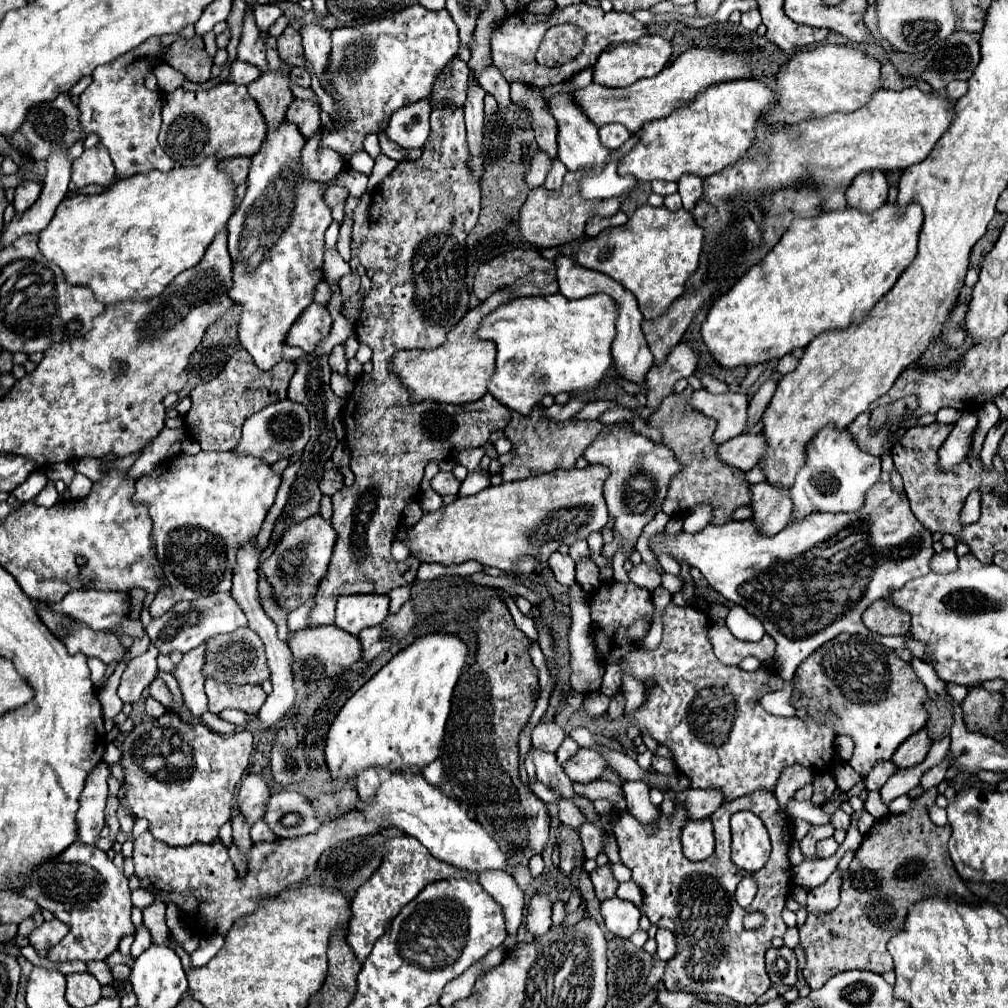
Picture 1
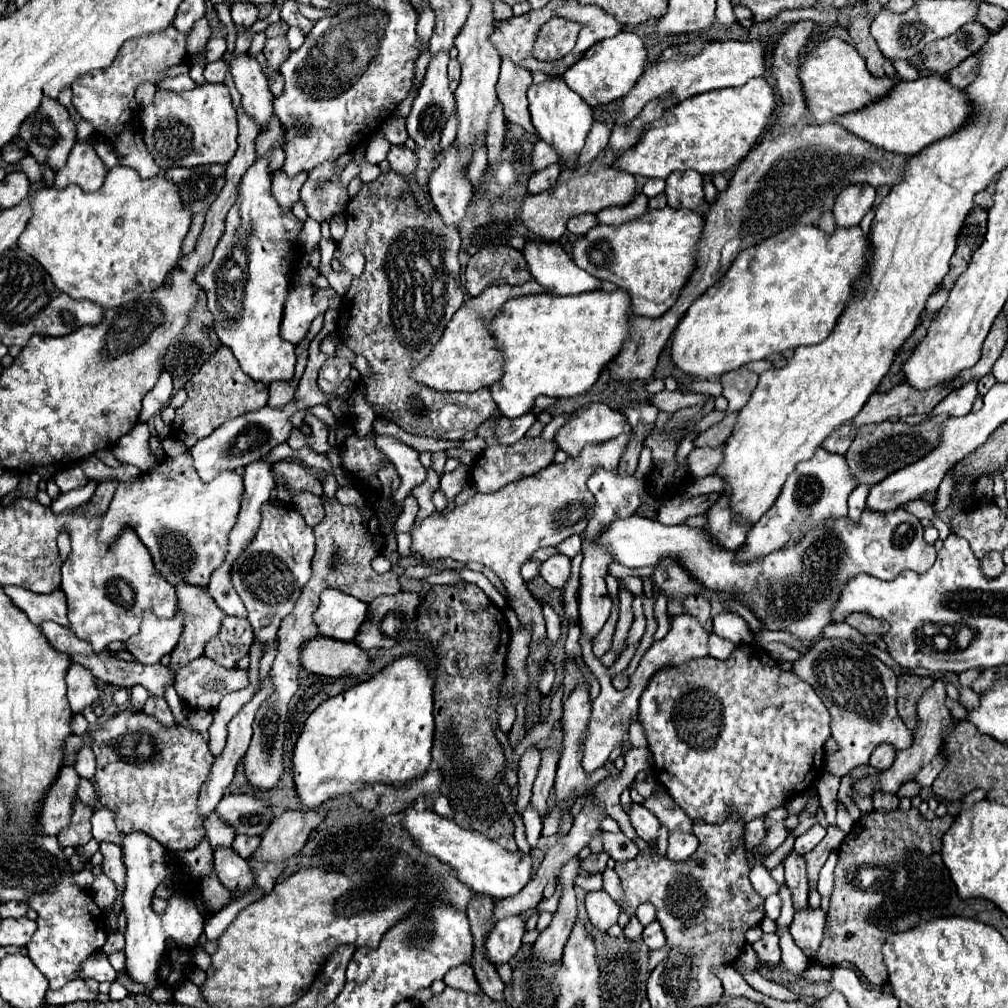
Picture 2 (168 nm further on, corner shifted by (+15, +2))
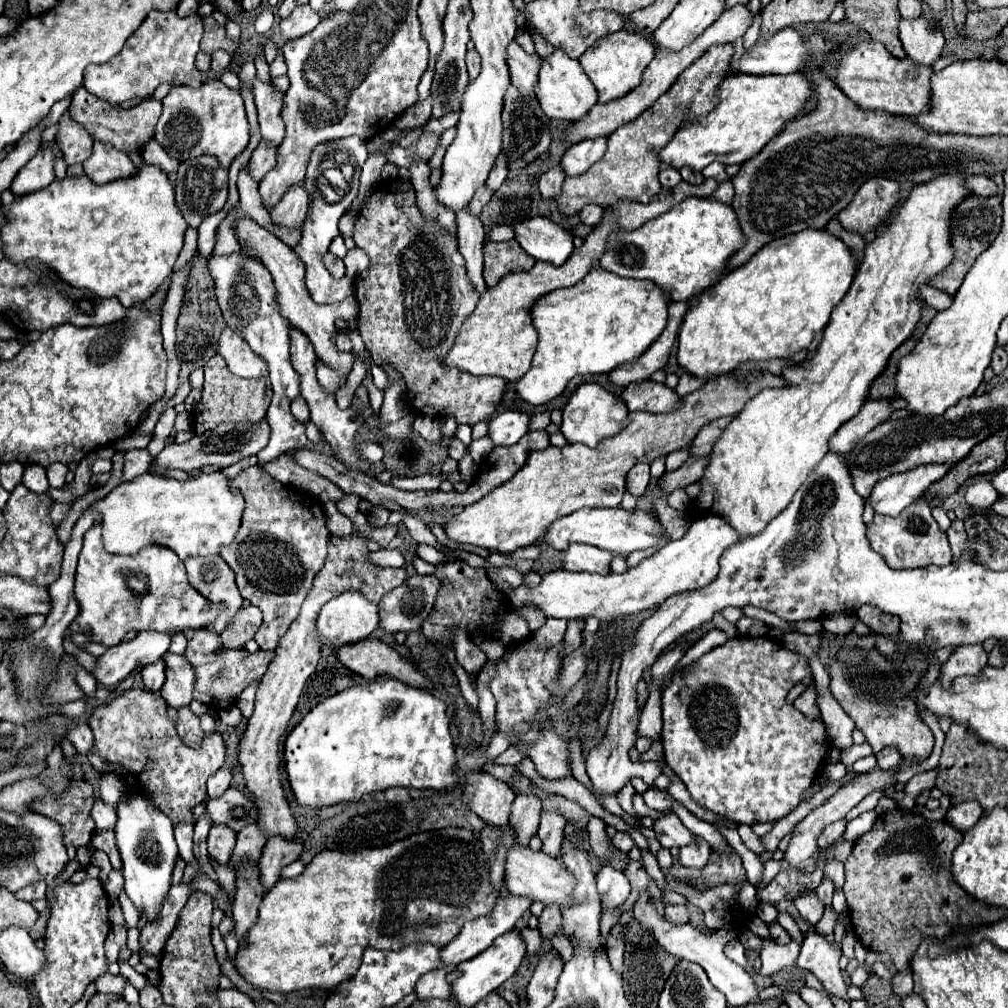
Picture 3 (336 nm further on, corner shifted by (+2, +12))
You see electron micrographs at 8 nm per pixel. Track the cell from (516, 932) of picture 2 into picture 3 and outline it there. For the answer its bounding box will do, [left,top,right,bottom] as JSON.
[451,929,525,1007]

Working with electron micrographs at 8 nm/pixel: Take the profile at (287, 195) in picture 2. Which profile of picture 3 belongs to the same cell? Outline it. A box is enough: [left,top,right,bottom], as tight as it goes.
[271,183,309,229]

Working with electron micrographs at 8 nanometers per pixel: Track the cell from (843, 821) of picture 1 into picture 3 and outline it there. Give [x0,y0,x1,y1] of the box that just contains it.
[815,879,835,907]

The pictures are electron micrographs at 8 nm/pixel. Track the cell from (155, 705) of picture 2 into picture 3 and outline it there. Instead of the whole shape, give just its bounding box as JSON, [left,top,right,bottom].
[177,707,203,747]

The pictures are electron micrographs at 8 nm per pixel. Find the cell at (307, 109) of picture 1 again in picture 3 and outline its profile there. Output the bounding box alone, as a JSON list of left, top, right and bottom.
[249,143,277,183]

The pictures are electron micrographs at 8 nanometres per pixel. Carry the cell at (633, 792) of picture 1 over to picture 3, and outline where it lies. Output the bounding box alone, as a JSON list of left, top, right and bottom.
[655,811,695,849]

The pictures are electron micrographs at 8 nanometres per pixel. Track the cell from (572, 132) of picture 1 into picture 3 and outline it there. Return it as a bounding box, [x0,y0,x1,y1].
[535,49,597,121]

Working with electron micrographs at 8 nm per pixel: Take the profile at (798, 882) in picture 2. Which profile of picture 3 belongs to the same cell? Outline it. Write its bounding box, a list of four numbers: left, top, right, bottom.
[795,891,825,927]

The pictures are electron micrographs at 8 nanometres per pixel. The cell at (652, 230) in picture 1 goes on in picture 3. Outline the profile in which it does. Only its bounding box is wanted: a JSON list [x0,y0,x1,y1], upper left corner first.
[599,197,745,301]

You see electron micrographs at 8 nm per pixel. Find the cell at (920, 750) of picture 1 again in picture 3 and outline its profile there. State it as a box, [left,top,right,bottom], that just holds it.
[875,747,903,771]

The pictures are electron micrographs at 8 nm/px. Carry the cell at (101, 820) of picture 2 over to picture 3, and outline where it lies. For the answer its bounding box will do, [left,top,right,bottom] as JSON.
[91,799,117,831]

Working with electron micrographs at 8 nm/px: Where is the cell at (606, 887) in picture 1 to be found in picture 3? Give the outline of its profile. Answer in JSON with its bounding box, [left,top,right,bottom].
[611,831,635,853]

